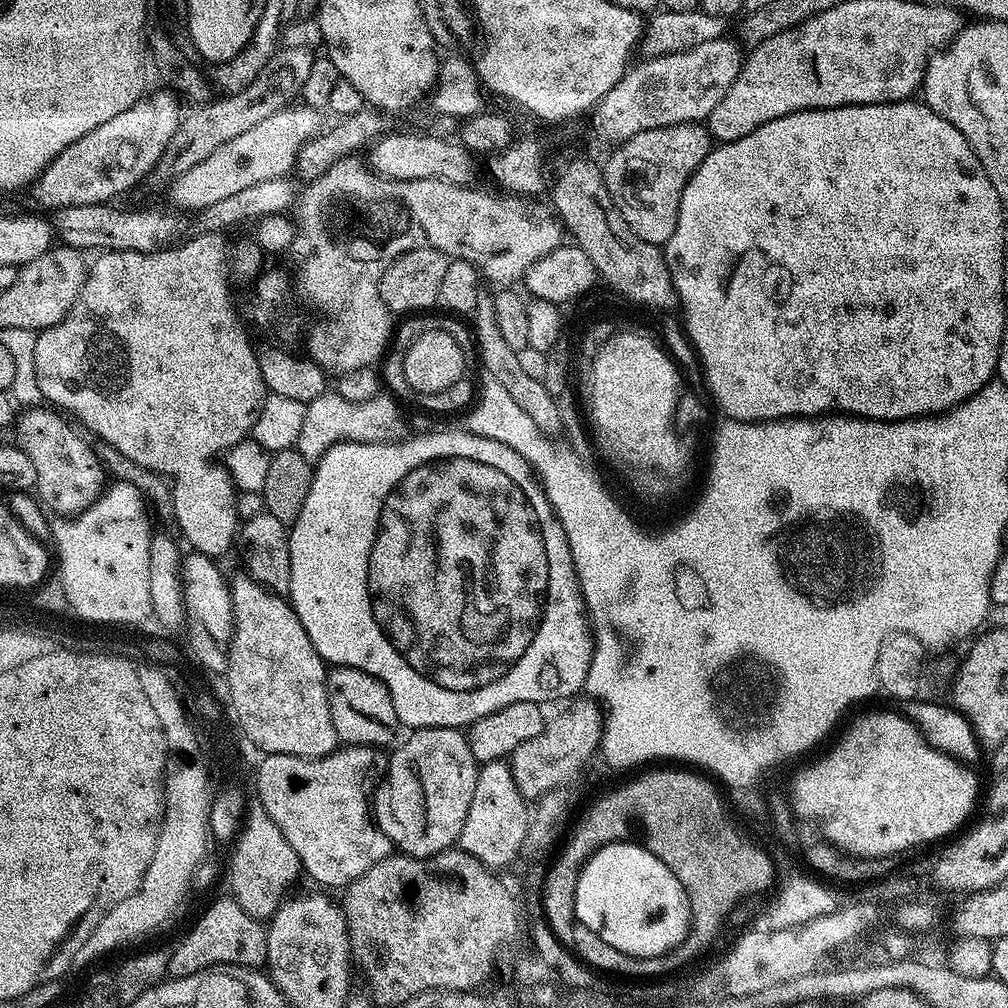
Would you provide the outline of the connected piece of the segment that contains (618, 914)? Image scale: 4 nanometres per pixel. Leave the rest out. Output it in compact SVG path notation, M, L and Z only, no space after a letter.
M608 842L599 847L584 860L584 869L575 877L576 917L582 921L602 942L614 946L614 950L628 955L650 959L665 956L678 948L689 937L692 927L692 906L682 883L647 846Z

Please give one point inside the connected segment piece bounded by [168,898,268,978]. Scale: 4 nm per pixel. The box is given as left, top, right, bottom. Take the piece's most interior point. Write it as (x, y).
(228, 933)

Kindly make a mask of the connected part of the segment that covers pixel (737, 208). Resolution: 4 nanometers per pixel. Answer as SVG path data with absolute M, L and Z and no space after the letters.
M905 98L905 99L903 99L903 100L901 100L901 101L899 101L899 102L885 102L885 103L883 103L883 104L843 104L843 106L842 106L842 107L840 107L840 108L804 108L804 109L802 109L802 110L801 110L801 111L800 111L800 112L791 112L791 113L790 113L790 114L786 114L786 115L785 115L785 116L779 116L779 117L778 117L778 118L774 118L774 119L773 119L773 120L771 120L771 121L770 121L770 122L766 122L766 123L765 123L765 124L763 124L763 125L762 125L762 126L758 126L758 127L757 127L757 128L755 128L755 129L754 129L754 131L752 131L752 132L751 132L751 133L750 133L750 134L746 134L746 135L745 135L745 136L743 136L743 137L742 137L742 138L738 138L738 139L737 139L737 140L732 140L732 141L729 141L729 142L724 142L724 143L721 143L721 144L720 144L720 145L719 145L719 146L716 146L716 147L713 147L713 148L712 148L712 149L711 149L711 151L709 151L709 153L708 153L708 156L707 156L707 158L705 158L705 159L704 159L704 161L702 161L702 163L700 163L700 165L698 165L698 167L696 167L696 170L695 170L695 172L693 172L693 173L692 173L692 177L691 177L691 178L690 178L690 179L689 179L689 180L688 180L688 185L686 185L686 187L685 187L685 188L684 188L684 193L683 193L683 194L682 194L682 198L681 198L681 199L680 199L680 209L679 209L679 210L678 210L678 222L677 222L677 223L676 223L676 225L675 225L675 226L674 226L674 234L673 234L673 235L672 235L672 237L670 237L670 239L668 239L668 242L667 242L667 244L665 244L665 245L663 245L663 248L662 248L662 251L663 251L663 254L664 254L664 261L666 261L666 262L667 262L667 263L668 263L668 269L669 269L669 270L670 270L670 274L671 274L671 275L672 275L672 281L674 281L674 283L675 283L675 284L676 284L676 294L677 294L677 297L678 297L678 300L679 300L679 303L680 303L680 304L681 304L681 305L683 305L683 304L685 304L685 306L686 306L686 307L688 307L688 308L689 308L689 310L690 310L690 311L692 311L692 312L693 312L693 314L694 314L694 315L696 315L696 320L697 320L697 322L698 322L698 323L700 323L700 324L701 324L701 326L702 326L702 327L704 327L704 336L705 336L705 338L706 338L706 339L708 339L708 340L716 340L716 349L714 349L714 350L713 350L713 352L712 352L712 357L710 357L710 358L709 358L709 360L708 360L708 368L709 368L709 372L708 372L708 384L709 384L709 386L710 386L710 387L712 387L712 396L713 396L713 398L714 398L714 399L716 399L716 400L717 400L717 402L718 402L718 403L720 403L720 404L721 404L721 406L722 406L722 407L724 407L724 408L725 408L725 410L726 410L726 411L728 411L728 412L725 412L725 413L727 413L727 415L728 415L728 416L729 416L729 417L732 417L732 418L736 418L736 417L739 417L739 416L740 416L740 415L741 415L741 412L740 412L740 408L776 408L776 407L778 407L778 406L779 406L779 404L792 404L792 403L794 403L794 402L795 402L795 400L796 400L796 399L798 399L798 398L799 398L799 396L804 396L804 395L806 395L806 394L807 394L807 392L829 392L829 394L830 394L830 395L832 395L832 396L833 396L833 398L834 398L834 399L836 399L836 400L837 400L837 402L838 402L838 403L840 403L840 404L841 404L841 406L842 406L842 407L844 407L844 408L841 408L841 409L844 409L844 410L849 410L849 411L852 411L852 412L853 412L853 413L856 413L856 414L868 414L868 413L871 413L871 412L868 412L868 411L870 411L870 410L871 410L871 408L876 408L876 407L878 407L878 406L879 406L879 404L888 404L888 403L890 403L890 402L891 402L891 400L896 400L896 399L898 399L898 398L899 398L899 396L908 396L908 395L910 395L910 394L911 394L911 392L920 392L920 391L922 391L922 390L923 390L923 388L936 388L936 387L938 387L938 386L939 386L939 384L948 384L948 383L952 383L952 384L956 384L956 388L957 388L957 390L958 390L958 391L960 391L960 392L964 392L964 393L960 393L960 394L971 394L971 393L973 393L973 392L975 392L975 391L977 391L977 390L979 390L979 389L981 389L981 388L983 388L983 387L984 387L984 385L985 385L985 383L986 383L986 382L988 382L988 381L991 381L991 380L992 380L992 379L993 379L993 376L994 376L994 373L995 373L995 372L996 372L996 357L997 357L997 355L998 355L998 341L999 341L999 339L1000 339L1000 337L1001 337L1001 335L1002 335L1002 329L1000 329L1000 327L1002 327L1002 326L1003 326L1003 324L1004 324L1004 296L1003 296L1003 292L1004 292L1004 212L1003 212L1003 210L1002 210L1002 209L1000 209L1000 207L1002 207L1002 201L1001 201L1001 198L1000 198L1000 196L999 196L999 195L998 195L998 194L997 194L997 193L996 193L996 191L995 191L995 190L994 190L994 186L993 186L993 185L992 185L992 183L991 183L991 182L990 182L990 178L989 178L989 177L988 177L988 175L986 175L986 174L985 174L985 173L984 173L984 168L983 168L983 167L982 167L982 165L980 165L980 163L979 163L979 162L978 162L978 158L977 158L977 157L976 157L976 156L975 156L975 155L974 155L974 154L973 154L973 152L972 152L972 147L970 147L970 146L969 146L969 145L968 145L968 143L967 143L967 142L966 142L966 138L962 138L962 134L961 134L961 133L960 133L960 132L959 132L959 131L958 131L958 130L957 130L957 129L956 129L956 128L955 128L955 127L954 127L954 126L950 126L950 122L946 122L946 118L942 118L942 117L941 117L941 116L939 116L939 114L938 114L938 113L936 113L936 112L935 112L935 111L934 111L934 110L933 110L933 108L929 108L929 107L928 107L928 105L927 105L927 104L925 104L925 103L923 103L923 102L917 102L917 104L915 104L915 102L914 102L914 101L915 101L915 99L912 99L912 98Z

